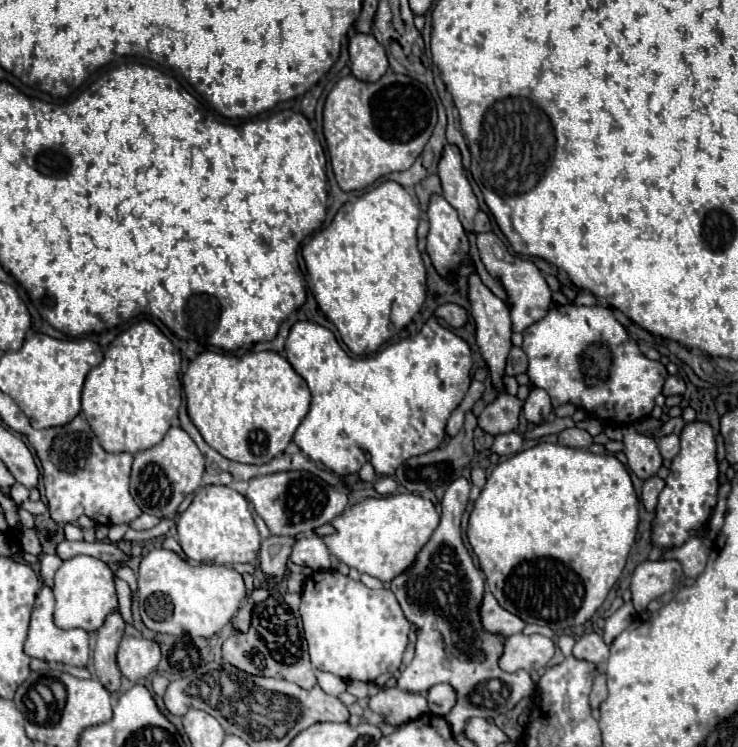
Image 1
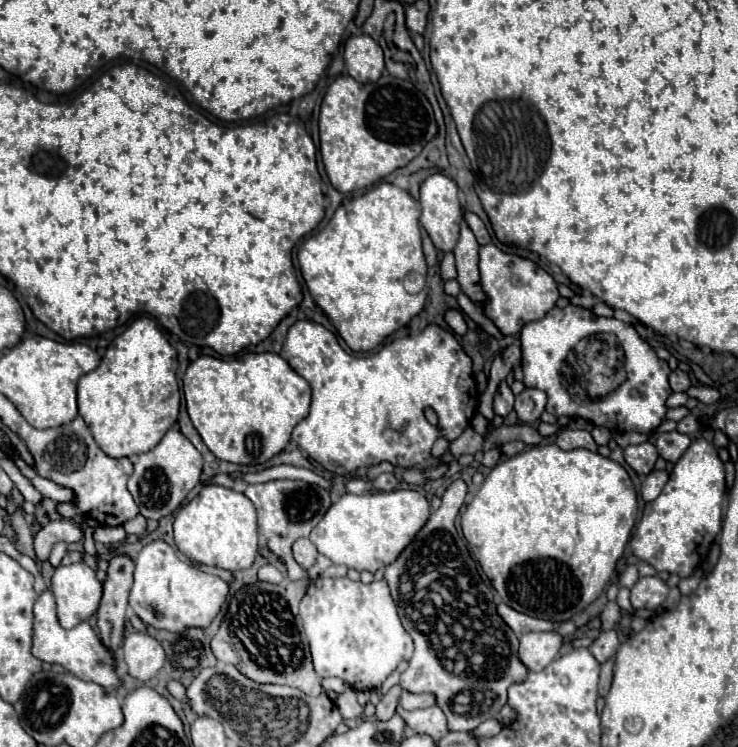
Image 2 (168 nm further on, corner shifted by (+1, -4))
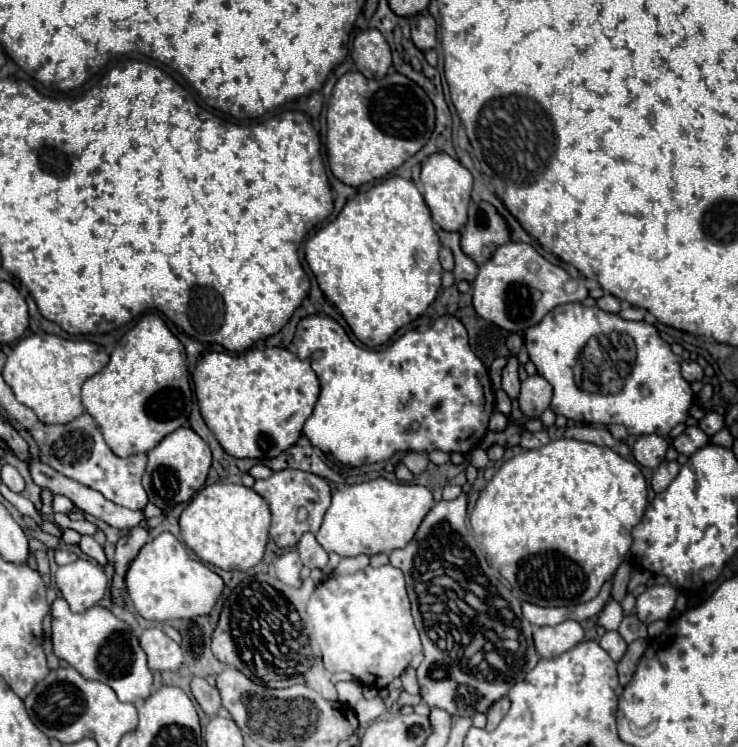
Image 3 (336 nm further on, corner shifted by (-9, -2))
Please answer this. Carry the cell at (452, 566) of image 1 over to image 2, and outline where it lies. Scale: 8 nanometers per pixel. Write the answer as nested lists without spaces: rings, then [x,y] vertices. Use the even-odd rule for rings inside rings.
[[[453,481],[427,525],[397,561],[385,567],[401,623],[415,641],[415,653],[399,685],[409,693],[433,693],[447,715],[449,731],[473,731],[479,723],[495,719],[507,703],[509,685],[527,677],[517,657],[519,641],[497,615],[491,587],[481,579],[477,563],[455,531],[455,517],[465,495],[467,483]]]

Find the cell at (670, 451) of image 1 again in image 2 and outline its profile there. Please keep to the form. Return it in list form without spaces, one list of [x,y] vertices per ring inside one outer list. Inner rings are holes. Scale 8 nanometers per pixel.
[[[679,431],[659,433],[657,441],[655,441],[659,455],[665,461],[671,461],[671,463],[675,463],[685,453],[685,449],[689,447],[689,443],[691,443],[691,439],[687,435],[683,435],[683,433],[679,433]]]

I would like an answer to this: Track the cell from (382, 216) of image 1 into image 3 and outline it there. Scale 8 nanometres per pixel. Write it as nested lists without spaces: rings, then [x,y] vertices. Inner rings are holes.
[[[389,177],[375,183],[367,191],[359,191],[347,201],[335,221],[321,227],[305,243],[305,259],[327,299],[343,313],[355,337],[367,347],[387,343],[403,325],[417,319],[437,297],[441,287],[439,237],[433,229],[433,219],[423,195],[413,181]]]

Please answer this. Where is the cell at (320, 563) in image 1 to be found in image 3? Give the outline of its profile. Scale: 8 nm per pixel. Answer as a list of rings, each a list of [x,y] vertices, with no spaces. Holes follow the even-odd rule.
[[[313,533],[303,535],[301,541],[299,541],[299,545],[297,545],[297,549],[299,549],[303,565],[309,567],[309,569],[313,569],[313,567],[323,569],[327,565],[327,561],[329,561],[327,551],[317,543],[317,539],[315,539]]]

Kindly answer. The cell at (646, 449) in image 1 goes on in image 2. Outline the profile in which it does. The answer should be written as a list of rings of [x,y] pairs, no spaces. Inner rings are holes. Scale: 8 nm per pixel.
[[[649,441],[641,445],[629,445],[627,449],[624,449],[624,459],[637,475],[649,475],[655,467],[657,457],[659,457],[657,449]]]

